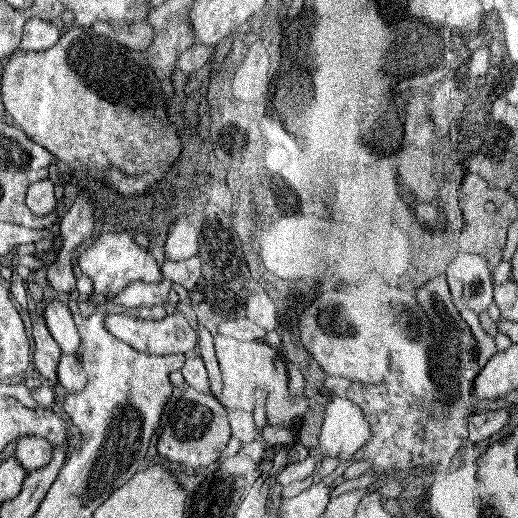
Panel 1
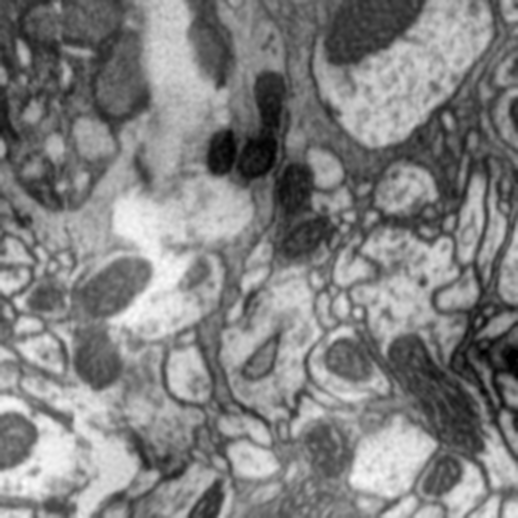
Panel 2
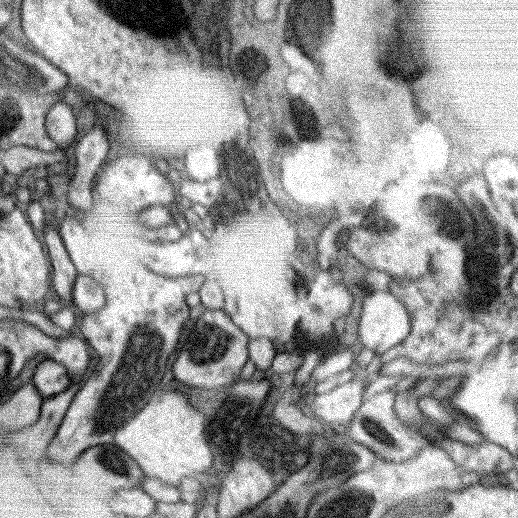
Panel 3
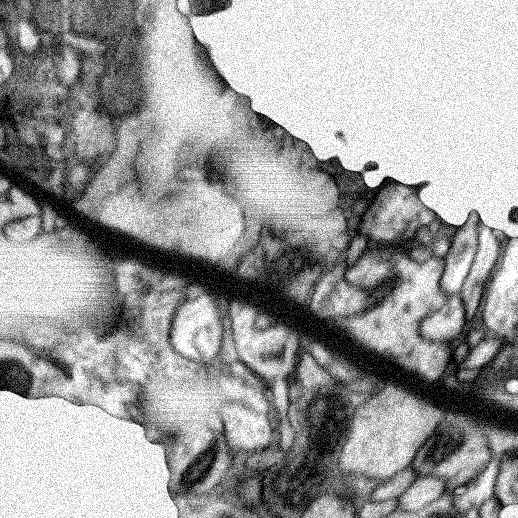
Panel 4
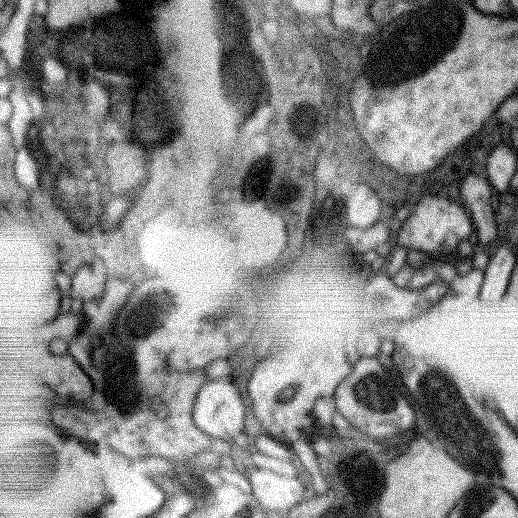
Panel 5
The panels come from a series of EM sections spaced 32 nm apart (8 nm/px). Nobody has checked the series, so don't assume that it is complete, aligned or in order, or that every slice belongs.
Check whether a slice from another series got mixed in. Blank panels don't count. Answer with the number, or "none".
none

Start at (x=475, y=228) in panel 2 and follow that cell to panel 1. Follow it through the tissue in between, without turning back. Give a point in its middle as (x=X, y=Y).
(x=58, y=319)

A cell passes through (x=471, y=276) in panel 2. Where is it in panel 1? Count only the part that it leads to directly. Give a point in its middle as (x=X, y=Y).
(x=71, y=373)

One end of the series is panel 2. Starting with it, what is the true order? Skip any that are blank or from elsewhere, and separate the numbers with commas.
2, 4, 5, 3, 1

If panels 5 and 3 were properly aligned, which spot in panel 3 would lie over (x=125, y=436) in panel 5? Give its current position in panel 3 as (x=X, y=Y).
(x=481, y=337)

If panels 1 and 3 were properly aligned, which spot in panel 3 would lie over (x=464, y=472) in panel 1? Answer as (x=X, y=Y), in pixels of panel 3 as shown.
(x=500, y=367)

